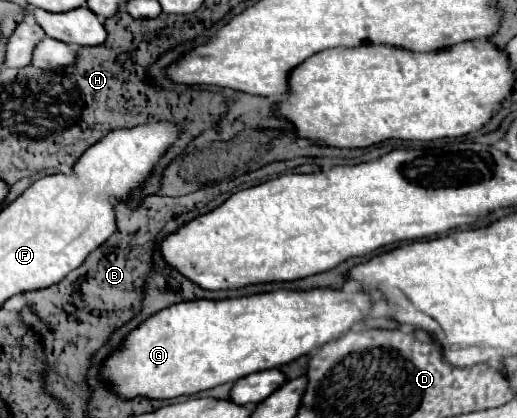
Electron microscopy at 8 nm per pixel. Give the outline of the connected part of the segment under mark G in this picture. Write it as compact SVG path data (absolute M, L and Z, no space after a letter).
M334 288L272 290L224 300L200 298L190 302L178 302L150 316L134 332L130 332L124 346L104 362L102 378L110 382L112 388L124 398L148 396L168 400L182 394L196 394L226 382L236 382L254 372L282 368L284 364L312 352L314 348L338 340L356 322L364 320L372 308L374 298L368 292L344 292Z

